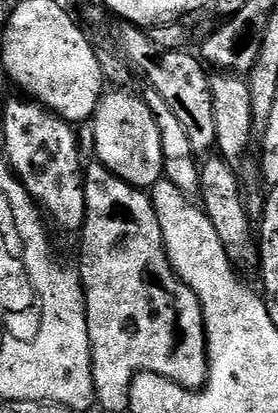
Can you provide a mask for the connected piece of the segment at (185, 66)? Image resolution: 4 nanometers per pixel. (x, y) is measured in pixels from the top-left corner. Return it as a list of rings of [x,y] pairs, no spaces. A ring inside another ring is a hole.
[[[118,20],[117,41],[121,44],[120,56],[133,67],[138,74],[145,73],[145,81],[171,107],[171,112],[179,118],[183,132],[191,143],[191,151],[198,155],[209,155],[214,152],[215,139],[215,107],[211,107],[210,74],[206,66],[196,56],[193,57],[185,49],[164,49],[155,47],[148,32],[140,25],[129,21]]]

